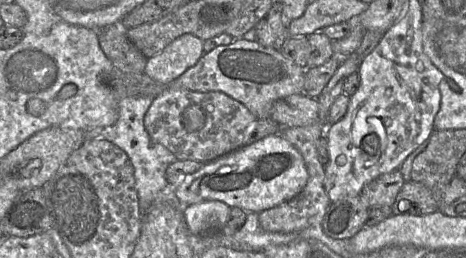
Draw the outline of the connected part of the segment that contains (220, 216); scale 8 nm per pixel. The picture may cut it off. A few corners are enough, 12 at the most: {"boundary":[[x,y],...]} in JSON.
{"boundary":[[217,200],[184,208],[191,234],[223,231],[231,208]]}

